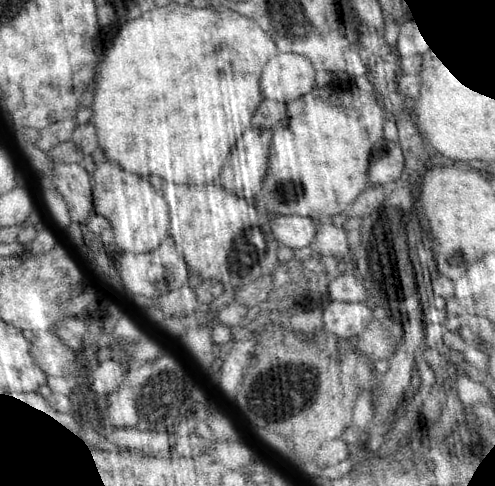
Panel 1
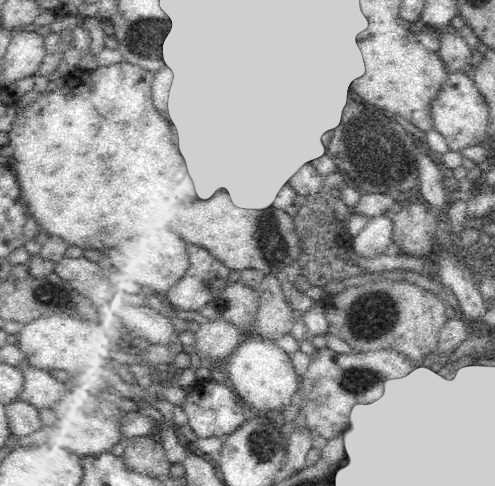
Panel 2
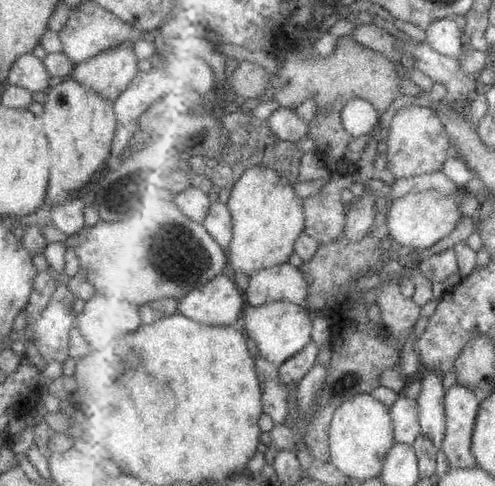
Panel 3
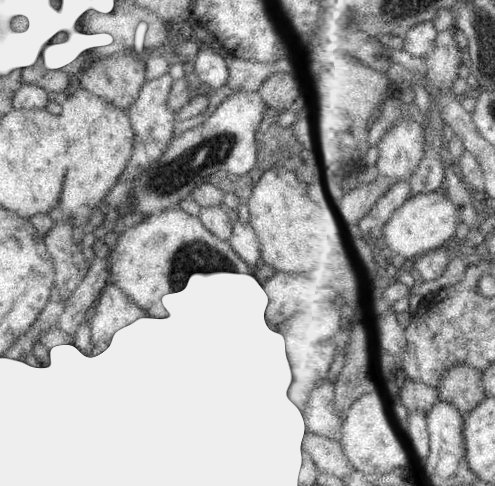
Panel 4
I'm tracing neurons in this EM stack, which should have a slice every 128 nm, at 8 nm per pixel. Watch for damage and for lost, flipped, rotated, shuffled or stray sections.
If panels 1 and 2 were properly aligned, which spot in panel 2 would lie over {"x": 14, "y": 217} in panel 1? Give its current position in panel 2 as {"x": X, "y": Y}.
{"x": 38, "y": 390}

